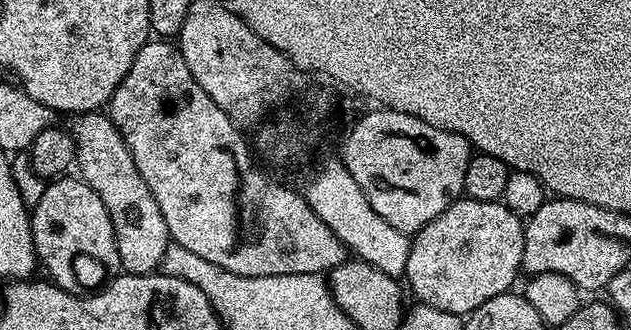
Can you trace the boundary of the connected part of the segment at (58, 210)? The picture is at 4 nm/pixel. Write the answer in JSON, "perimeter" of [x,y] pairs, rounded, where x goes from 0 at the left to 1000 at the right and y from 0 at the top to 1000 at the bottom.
{"perimeter":[[[103,533],[78,548],[67,582],[67,606],[60,606],[49,655],[54,752],[62,803],[76,827],[71,833],[100,879],[109,879],[113,891],[128,888],[120,779],[154,794],[171,836],[182,833],[192,815],[184,706],[168,642],[168,618],[155,606],[155,582],[138,564],[132,539]]]}

